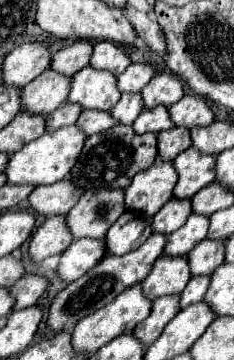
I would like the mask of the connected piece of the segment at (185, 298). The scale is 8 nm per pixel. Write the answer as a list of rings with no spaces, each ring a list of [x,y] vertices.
[[[192,277],[190,281],[188,281],[188,285],[186,285],[186,289],[180,293],[180,309],[184,309],[184,307],[188,307],[188,305],[192,305],[192,303],[198,303],[198,301],[202,301],[202,297],[204,297],[204,293],[206,293],[206,289],[208,289],[208,281],[210,277]]]

